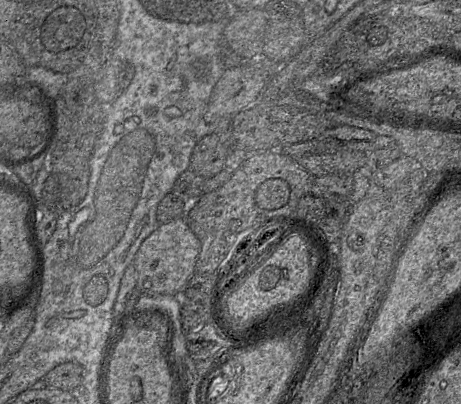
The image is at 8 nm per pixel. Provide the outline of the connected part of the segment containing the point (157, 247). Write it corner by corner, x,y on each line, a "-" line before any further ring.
185,215
169,223
160,224
141,244
134,262
137,271
136,289
140,294
169,294
181,296
184,288
195,274
196,261
201,242
190,229

